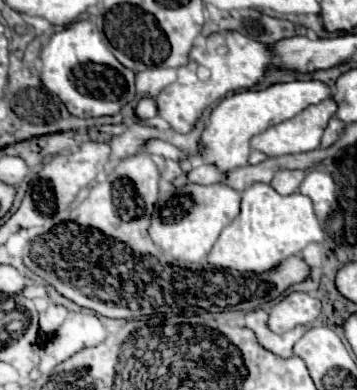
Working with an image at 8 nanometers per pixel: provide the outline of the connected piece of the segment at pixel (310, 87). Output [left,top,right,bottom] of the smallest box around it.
[201,80,331,172]

